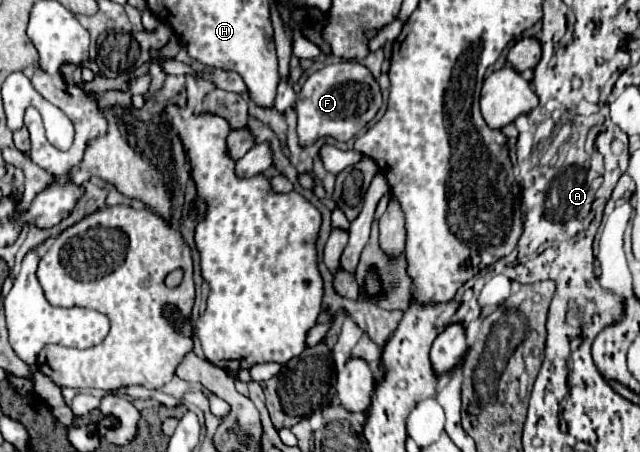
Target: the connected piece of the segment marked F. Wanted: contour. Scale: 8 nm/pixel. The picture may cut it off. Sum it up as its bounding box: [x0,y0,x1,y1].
[296,60,380,144]

